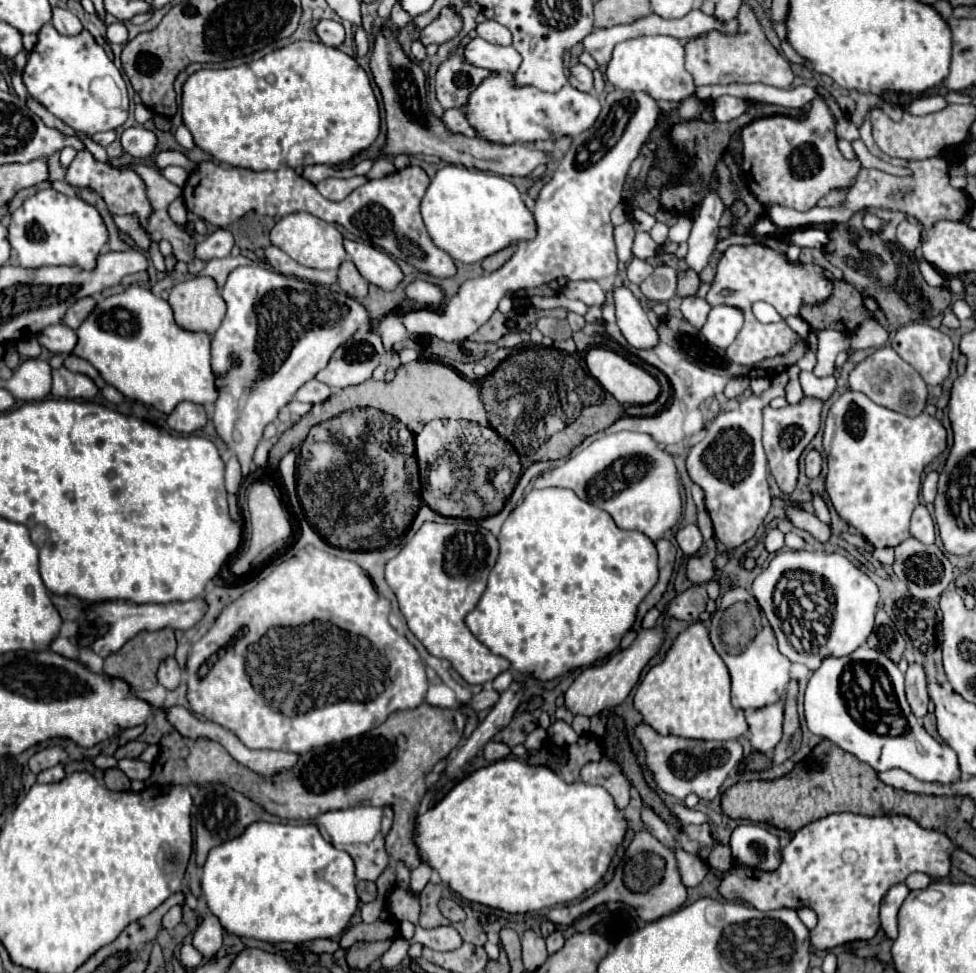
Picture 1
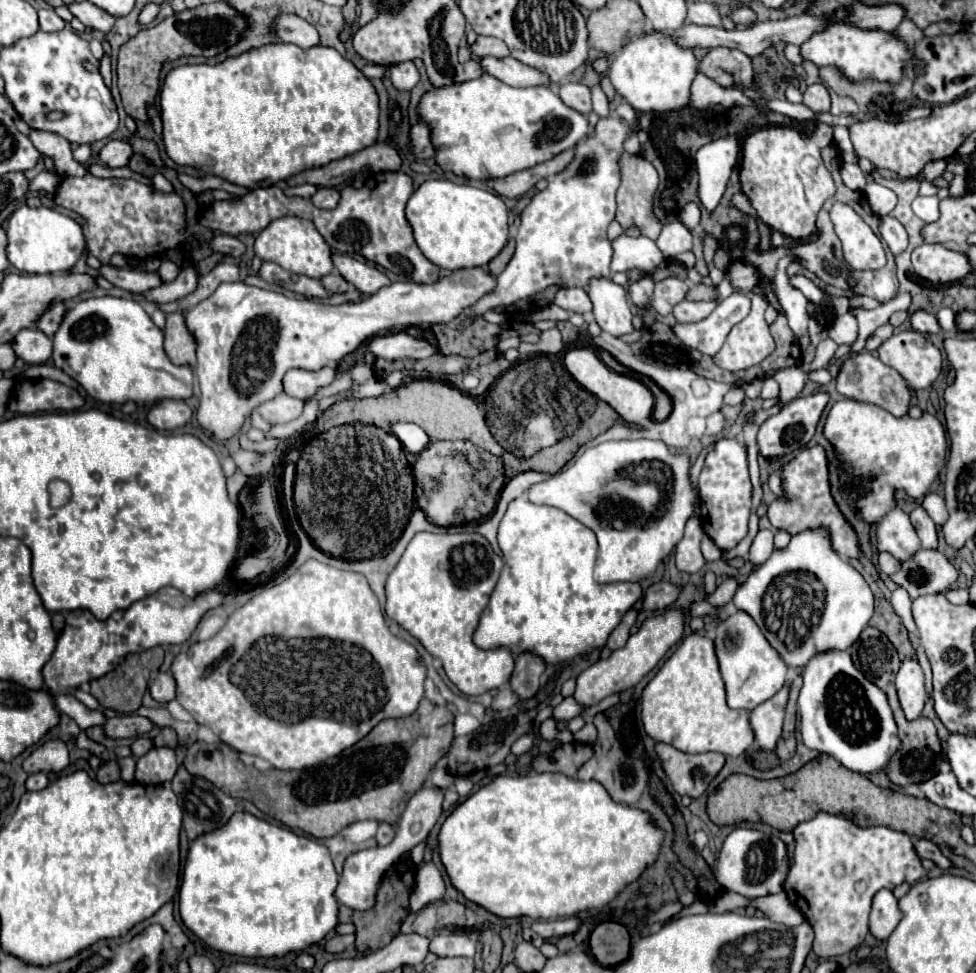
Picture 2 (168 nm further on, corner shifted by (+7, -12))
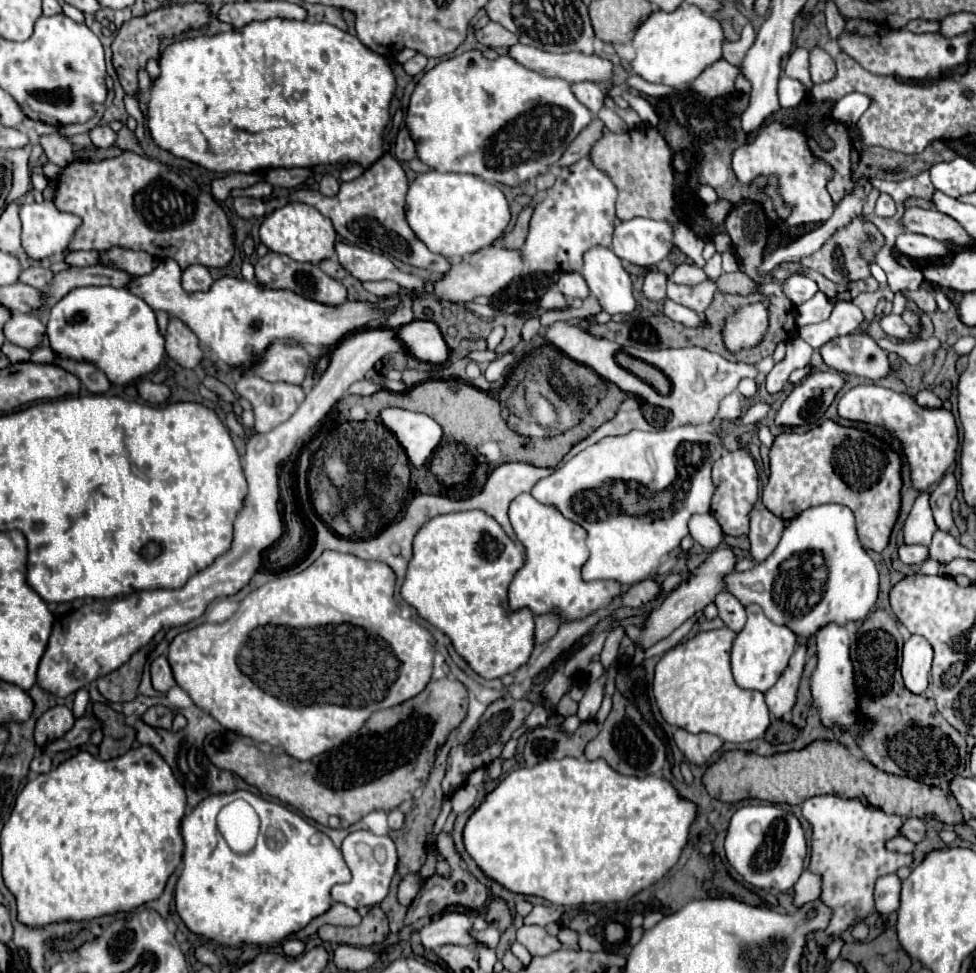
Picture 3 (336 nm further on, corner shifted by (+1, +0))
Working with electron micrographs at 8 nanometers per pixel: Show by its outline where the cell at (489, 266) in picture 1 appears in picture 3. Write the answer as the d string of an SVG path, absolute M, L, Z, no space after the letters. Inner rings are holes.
M524 207L516 219L516 225L510 233L504 235L502 239L502 245L508 247L508 249L522 249L524 247L524 241L526 241L526 235L528 235L528 223L530 223L530 215L532 215L534 207Z

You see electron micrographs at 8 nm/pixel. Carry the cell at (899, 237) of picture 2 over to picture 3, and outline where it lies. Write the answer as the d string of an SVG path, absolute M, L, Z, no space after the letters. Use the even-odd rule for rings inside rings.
M880 193L878 201L876 201L876 209L874 209L874 213L880 215L880 217L892 217L894 211L896 211L896 207L894 207L892 197L890 197L888 193Z

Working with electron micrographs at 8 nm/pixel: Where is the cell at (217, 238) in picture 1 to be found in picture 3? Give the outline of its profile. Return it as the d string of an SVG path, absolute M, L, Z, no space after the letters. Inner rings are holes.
M72 251L72 253L66 253L62 261L74 267L86 267L86 265L98 265L100 263L98 255L100 253L94 253L94 251Z

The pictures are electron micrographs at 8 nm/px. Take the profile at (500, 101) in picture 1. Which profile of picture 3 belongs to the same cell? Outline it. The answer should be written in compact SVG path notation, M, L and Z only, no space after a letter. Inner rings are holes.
M474 49L446 59L424 73L410 97L406 129L414 139L418 159L428 167L436 171L472 173L488 183L518 187L528 179L544 175L548 167L558 163L566 147L590 121L592 113L574 97L564 79L538 75L508 55L490 61L482 51Z

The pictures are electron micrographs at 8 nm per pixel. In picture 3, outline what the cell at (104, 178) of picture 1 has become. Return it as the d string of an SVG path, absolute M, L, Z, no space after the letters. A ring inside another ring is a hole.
M132 151L104 161L72 161L58 177L54 205L82 219L70 251L104 251L120 245L142 249L156 259L172 257L182 271L190 265L224 269L234 257L234 225L220 203L168 165L164 185L164 163Z

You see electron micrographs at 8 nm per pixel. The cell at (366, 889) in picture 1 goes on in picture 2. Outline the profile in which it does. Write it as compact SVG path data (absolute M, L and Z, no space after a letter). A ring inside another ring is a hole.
M398 861L390 871L388 877L380 883L380 891L376 891L376 903L368 911L352 911L350 907L340 907L340 921L352 921L356 925L356 949L360 953L378 951L386 943L392 941L394 935L400 933L400 925L410 913L410 891L414 887L414 865L410 861Z

